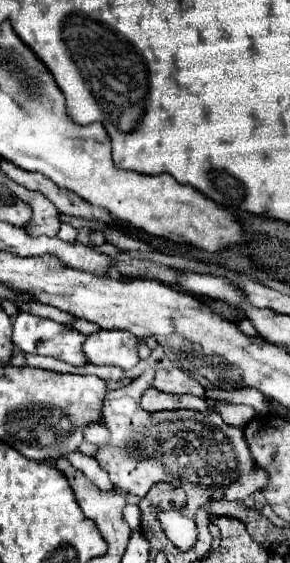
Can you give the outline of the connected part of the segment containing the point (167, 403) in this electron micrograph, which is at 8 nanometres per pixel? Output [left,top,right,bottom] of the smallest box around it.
[140,387,216,413]

